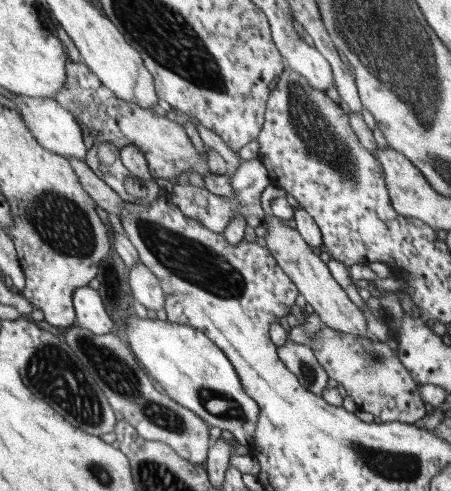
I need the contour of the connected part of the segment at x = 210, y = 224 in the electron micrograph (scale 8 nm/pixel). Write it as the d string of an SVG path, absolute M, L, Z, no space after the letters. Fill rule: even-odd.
M258 158L252 160L242 159L240 162L240 167L232 170L231 179L229 179L234 188L233 195L216 195L206 188L201 189L192 186L192 184L182 186L175 183L171 193L172 203L179 206L188 217L203 222L214 233L222 234L230 220L236 216L244 216L247 219L247 225L253 228L264 225L263 221L266 215L262 209L261 200L266 191L273 190L268 170Z

